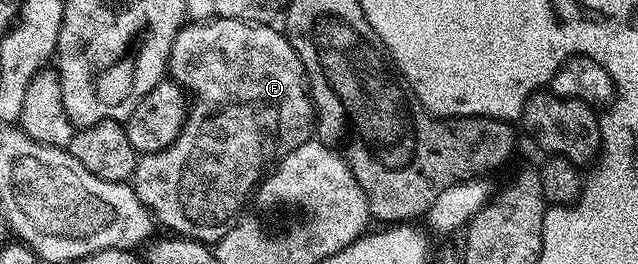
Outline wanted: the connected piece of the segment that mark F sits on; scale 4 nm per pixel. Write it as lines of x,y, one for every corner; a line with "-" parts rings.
208,18
203,22
188,22
180,29
180,33
174,38
170,58
168,59
167,75
184,90
190,97
190,107
187,109
184,125
178,134
178,138
166,150
155,152
149,156
141,155
136,162
136,172
132,175
131,183
136,190
136,196
152,213
157,225
165,224
169,233
189,240
199,240
200,243
209,246
215,245
217,240
236,223
238,217
245,211
250,197
260,187
260,181
272,171
273,167
286,158
298,146
302,146
314,136
314,109
312,98
308,95
306,81
304,79
304,67
298,58
298,54
292,49
292,44
283,31
280,32
271,23
248,24
244,20
225,20
223,18

